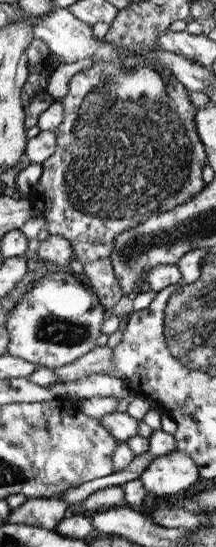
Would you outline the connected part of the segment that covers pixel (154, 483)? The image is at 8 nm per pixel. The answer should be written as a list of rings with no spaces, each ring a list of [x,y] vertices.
[[[175,450],[152,459],[139,476],[148,492],[157,496],[172,494],[177,498],[198,478],[196,463],[185,453]]]

